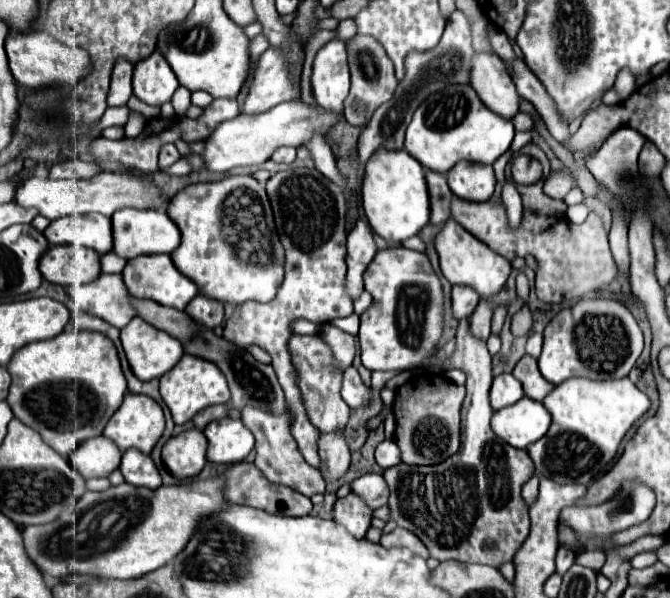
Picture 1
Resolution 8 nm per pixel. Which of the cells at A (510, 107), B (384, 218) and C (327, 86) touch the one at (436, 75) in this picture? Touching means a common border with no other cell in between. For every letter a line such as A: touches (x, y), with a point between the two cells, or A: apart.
A: touches (471, 67)
B: touches (380, 148)
C: apart

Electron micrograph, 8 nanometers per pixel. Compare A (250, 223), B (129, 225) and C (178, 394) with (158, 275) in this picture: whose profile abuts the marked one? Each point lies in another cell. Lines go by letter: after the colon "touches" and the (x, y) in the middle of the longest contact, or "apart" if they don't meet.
A: touches (183, 274)
B: touches (148, 254)
C: apart

